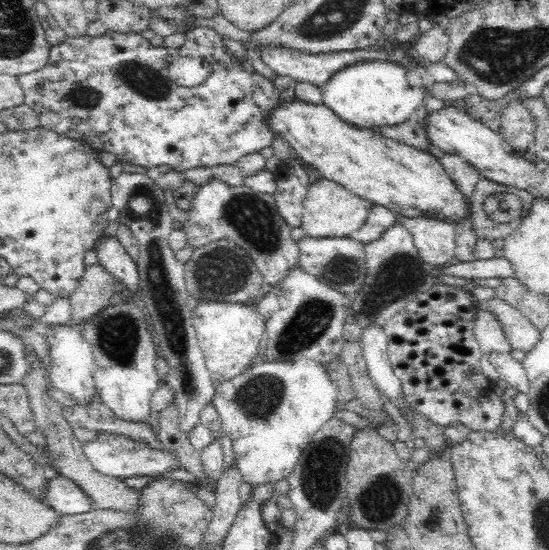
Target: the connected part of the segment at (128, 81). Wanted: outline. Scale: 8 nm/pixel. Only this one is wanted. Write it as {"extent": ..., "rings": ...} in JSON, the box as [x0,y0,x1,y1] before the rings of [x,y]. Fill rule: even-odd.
{"extent":[18,26,281,172],"rings":[[[195,26],[190,30],[185,30],[185,33],[186,42],[180,48],[177,48],[179,54],[184,53],[184,55],[190,57],[197,55],[199,58],[205,59],[213,70],[212,74],[208,76],[208,81],[201,85],[193,88],[182,87],[178,90],[175,90],[175,87],[159,87],[159,61],[161,61],[159,42],[149,43],[149,40],[141,36],[141,32],[115,33],[115,31],[107,30],[102,36],[67,36],[62,43],[53,45],[50,49],[47,65],[43,69],[18,77],[19,84],[21,84],[24,92],[24,103],[37,114],[41,128],[71,139],[87,142],[91,148],[97,148],[99,151],[109,151],[109,153],[116,155],[117,162],[133,163],[133,165],[141,165],[145,168],[168,165],[173,170],[182,172],[193,169],[193,167],[233,165],[240,157],[248,153],[257,153],[263,148],[270,147],[274,139],[274,132],[268,117],[280,107],[281,103],[280,92],[274,87],[274,83],[263,75],[259,75],[259,73],[245,72],[243,68],[237,67],[232,61],[234,55],[223,44],[223,37],[212,28]],[[145,53],[155,53],[155,55],[159,53],[159,61],[153,61],[153,63],[147,61],[147,65],[145,65]]]}

